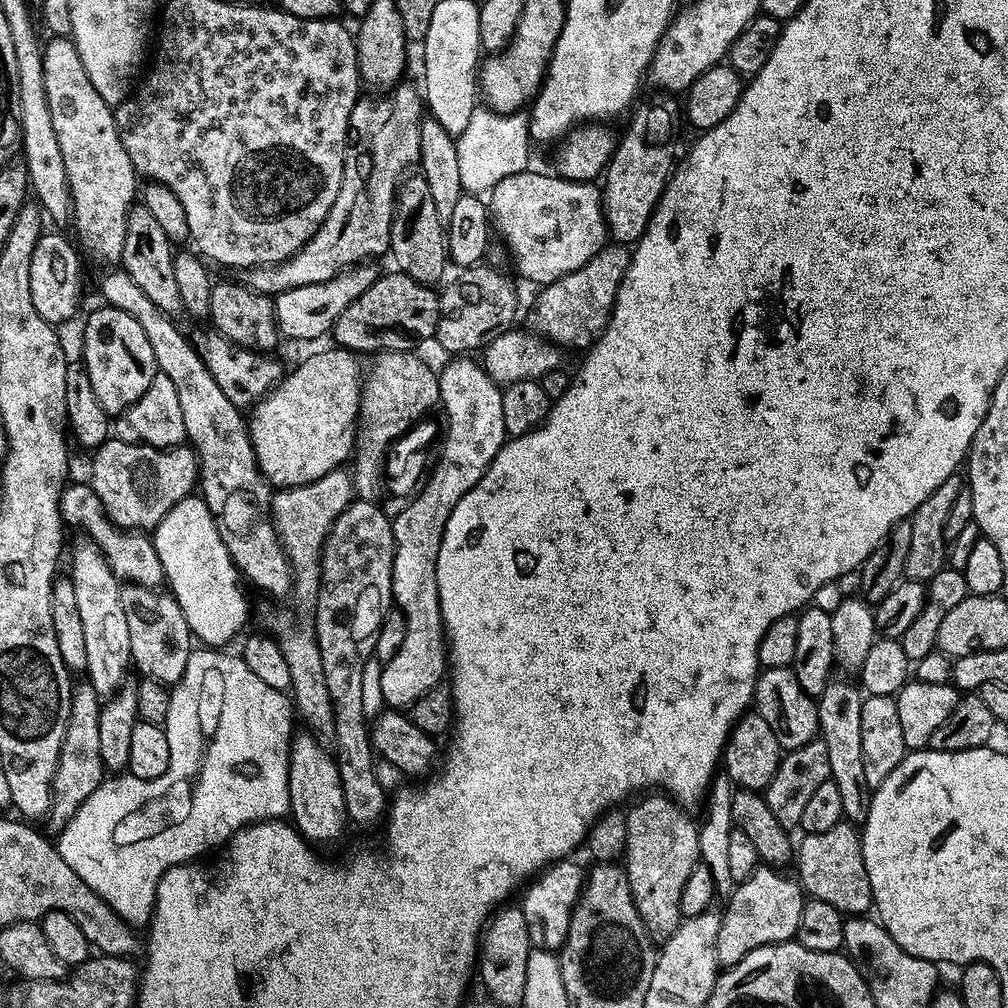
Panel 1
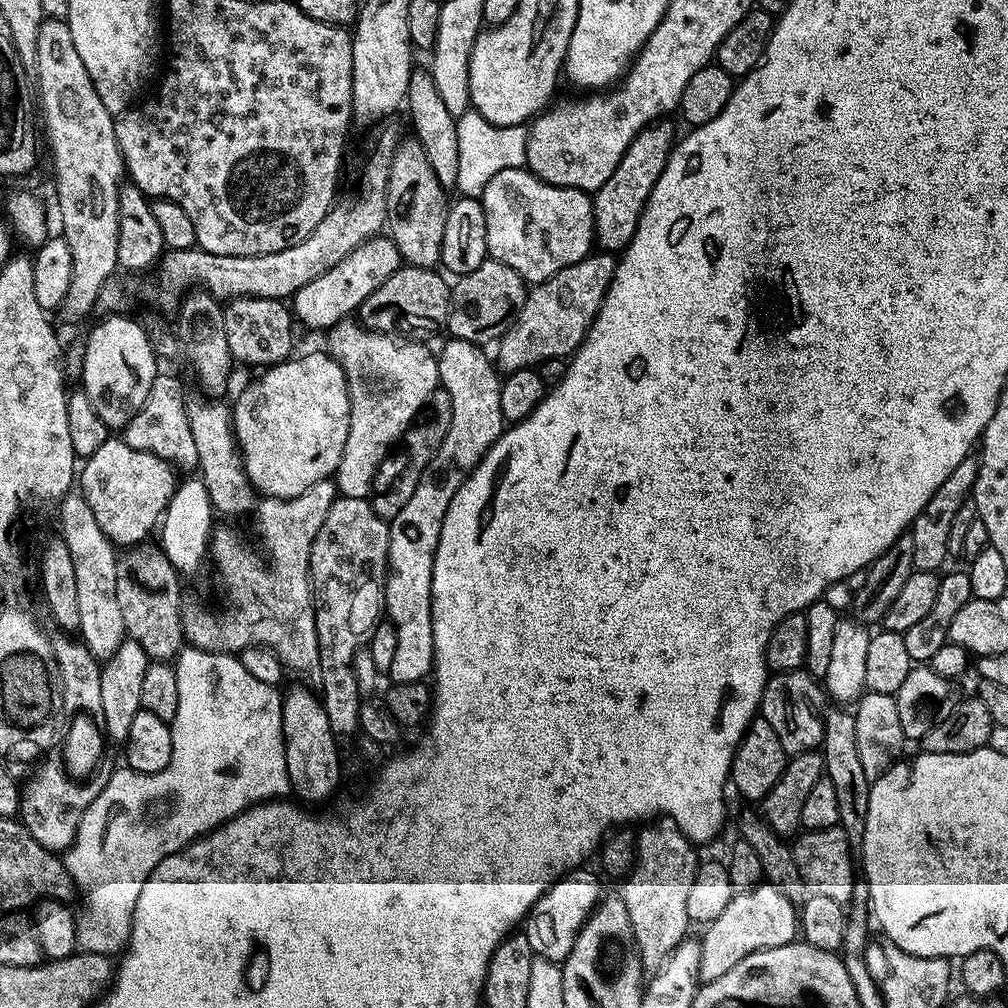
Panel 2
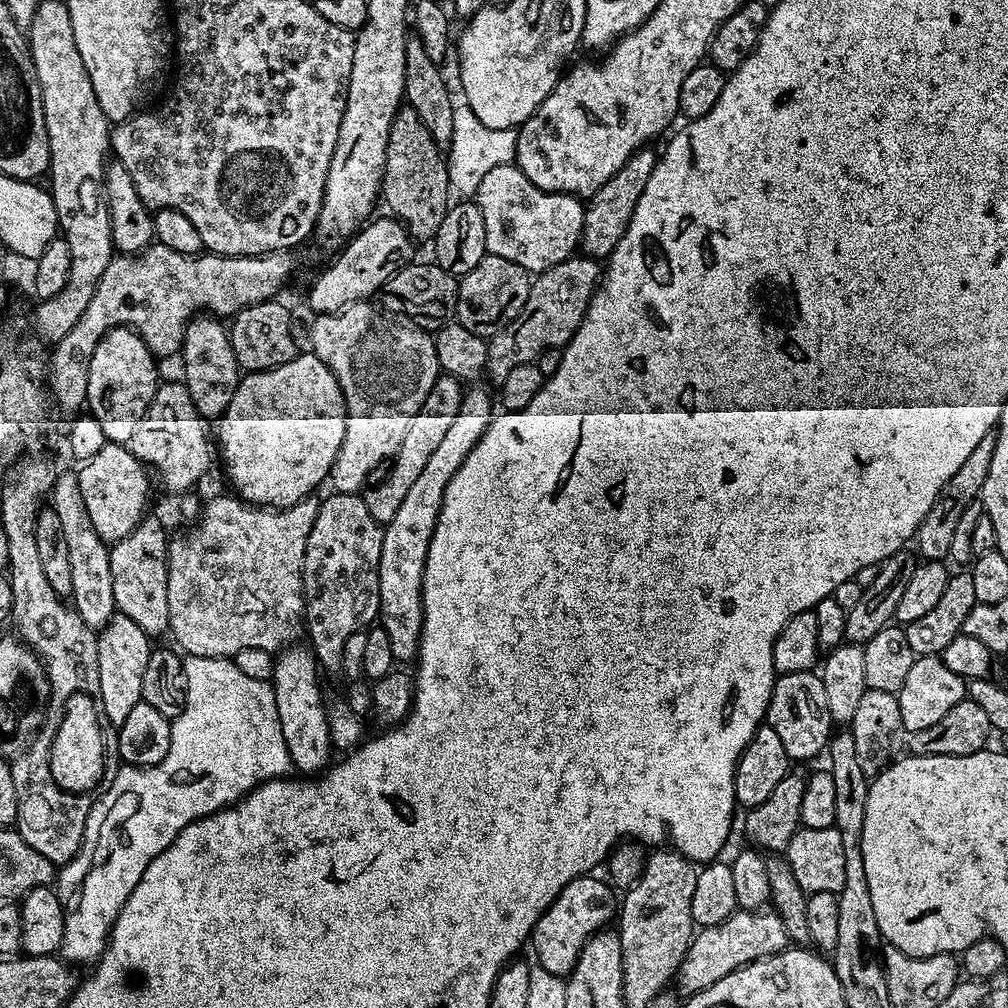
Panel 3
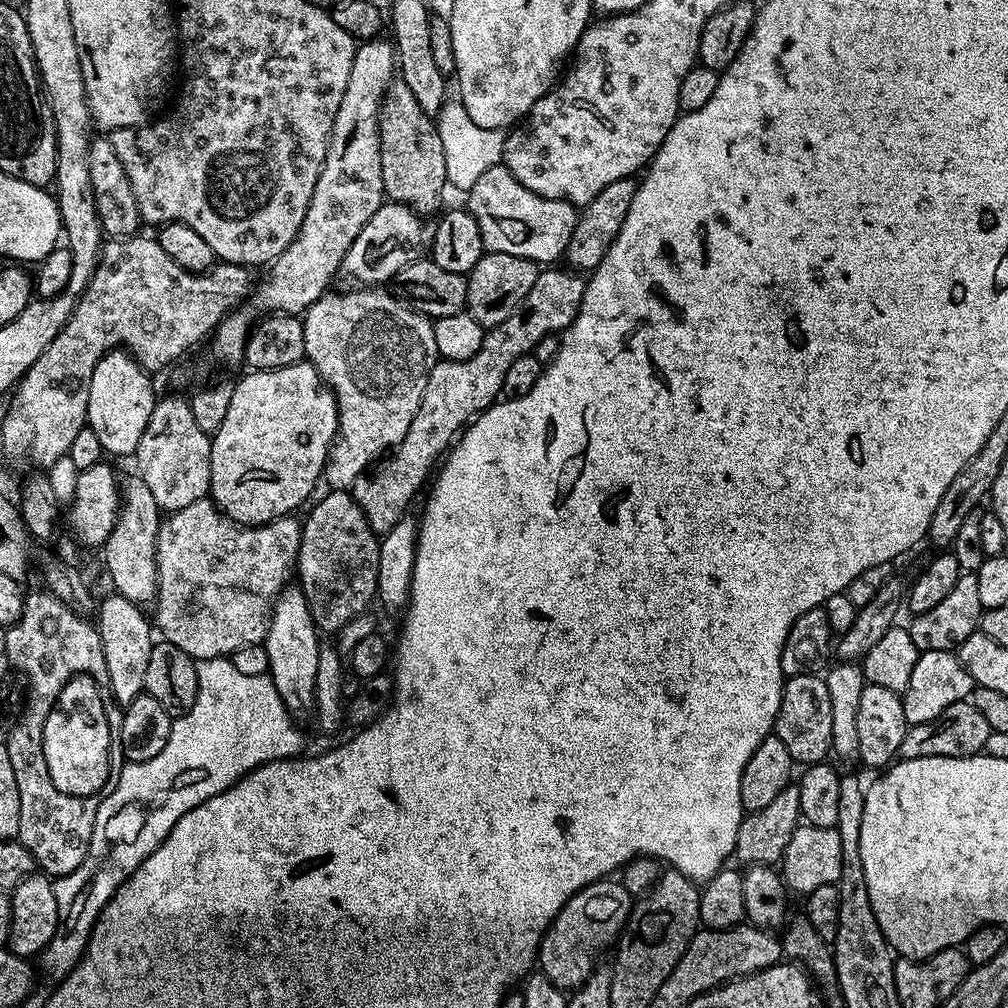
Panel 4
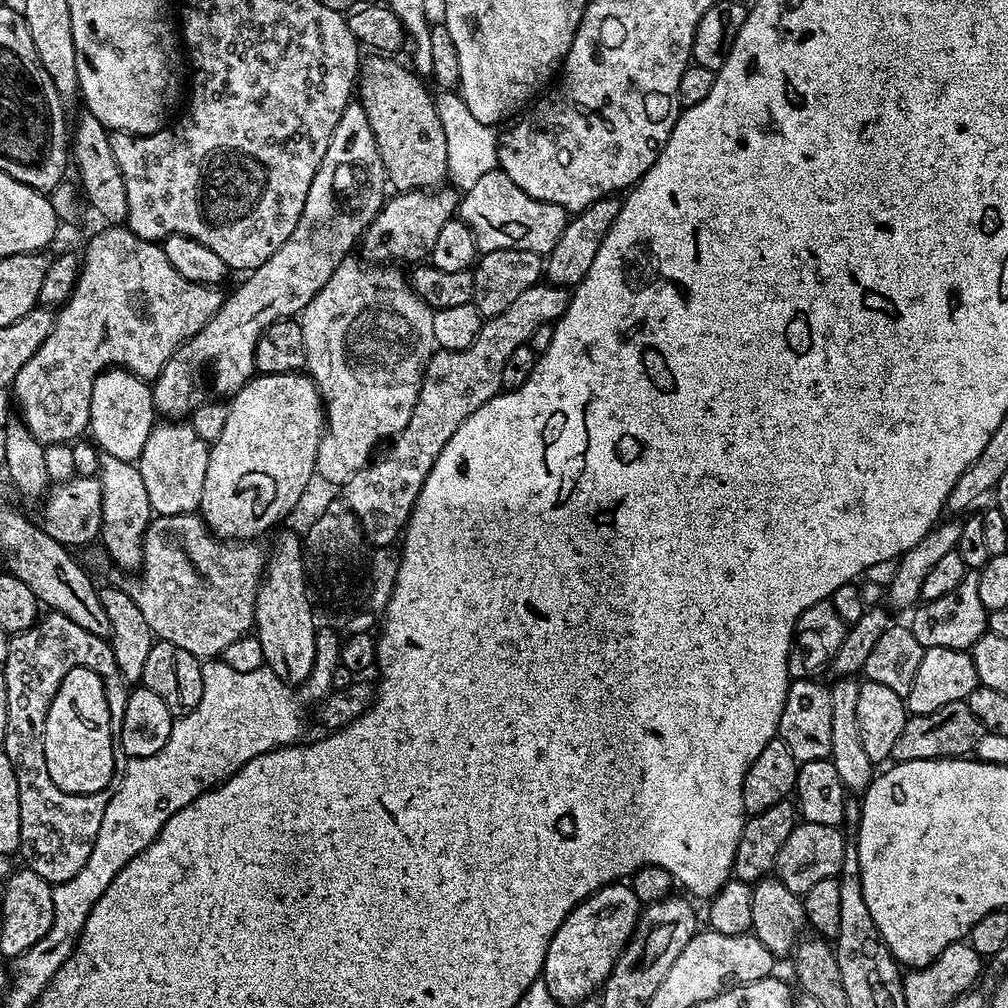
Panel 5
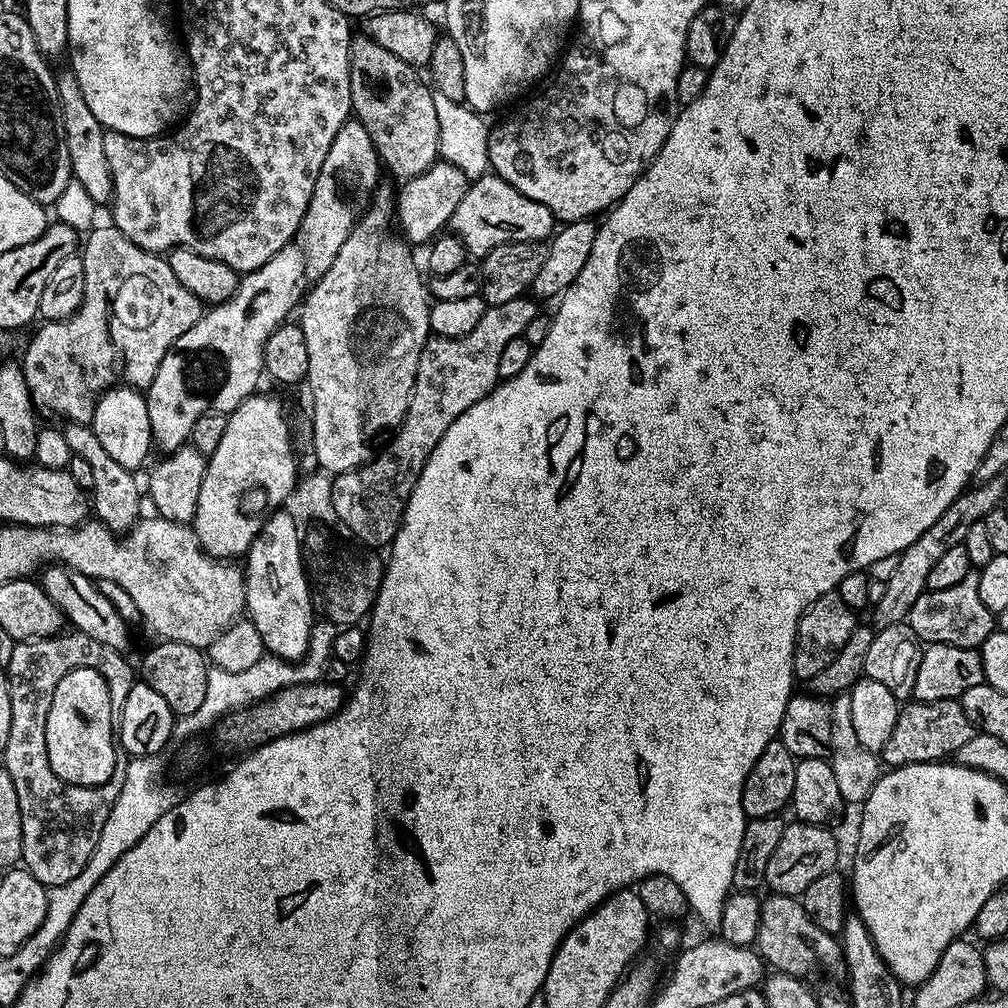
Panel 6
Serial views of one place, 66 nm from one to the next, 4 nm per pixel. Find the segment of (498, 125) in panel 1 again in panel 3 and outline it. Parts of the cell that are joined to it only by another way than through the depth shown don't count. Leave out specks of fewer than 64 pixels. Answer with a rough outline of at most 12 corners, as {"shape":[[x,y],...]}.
{"shape":[[454,107],[449,189],[475,197],[494,166],[515,161],[516,128]]}

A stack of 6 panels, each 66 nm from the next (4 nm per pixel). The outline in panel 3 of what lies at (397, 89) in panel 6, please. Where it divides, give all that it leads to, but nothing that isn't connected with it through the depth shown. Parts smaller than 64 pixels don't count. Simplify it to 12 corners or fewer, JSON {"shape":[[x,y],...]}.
{"shape":[[414,110],[390,126],[382,200],[413,241],[450,207],[448,166]]}

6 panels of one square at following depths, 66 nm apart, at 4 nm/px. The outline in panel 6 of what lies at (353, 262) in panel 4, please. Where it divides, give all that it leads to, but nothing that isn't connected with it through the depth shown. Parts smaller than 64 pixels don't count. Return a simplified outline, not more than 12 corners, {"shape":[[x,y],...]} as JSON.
{"shape":[[437,162],[403,181],[394,220],[427,245],[449,227],[470,177]]}

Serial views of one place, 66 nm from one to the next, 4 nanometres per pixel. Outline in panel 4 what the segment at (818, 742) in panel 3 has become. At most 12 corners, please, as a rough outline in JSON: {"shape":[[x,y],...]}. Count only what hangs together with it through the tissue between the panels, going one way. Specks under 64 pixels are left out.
{"shape":[[823,675],[785,679],[774,735],[797,765],[832,752]]}

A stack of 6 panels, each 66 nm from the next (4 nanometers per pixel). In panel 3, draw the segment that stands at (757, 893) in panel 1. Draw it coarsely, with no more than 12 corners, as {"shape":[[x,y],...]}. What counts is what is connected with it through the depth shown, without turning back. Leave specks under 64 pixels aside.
{"shape":[[775,911],[699,929],[674,977],[685,997],[789,947]]}

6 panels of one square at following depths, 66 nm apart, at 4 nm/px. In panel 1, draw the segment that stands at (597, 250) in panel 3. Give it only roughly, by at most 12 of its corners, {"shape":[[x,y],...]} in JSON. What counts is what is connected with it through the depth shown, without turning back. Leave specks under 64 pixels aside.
{"shape":[[672,94],[631,113],[602,173],[609,237],[635,246],[678,160]]}

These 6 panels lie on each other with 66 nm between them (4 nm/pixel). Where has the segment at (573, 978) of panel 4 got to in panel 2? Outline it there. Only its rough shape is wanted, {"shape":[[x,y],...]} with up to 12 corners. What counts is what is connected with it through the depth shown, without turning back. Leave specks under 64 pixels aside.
{"shape":[[584,870],[555,880],[522,925],[533,957],[564,961],[600,903]]}

